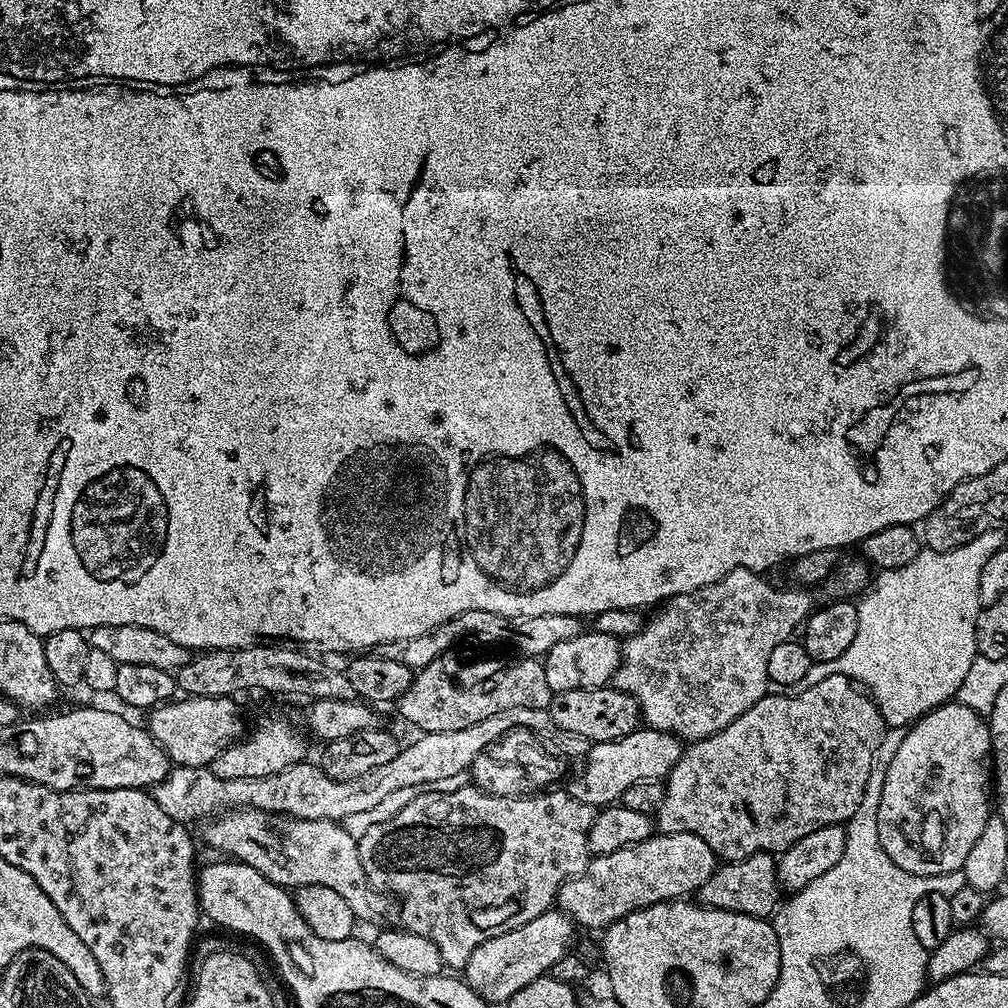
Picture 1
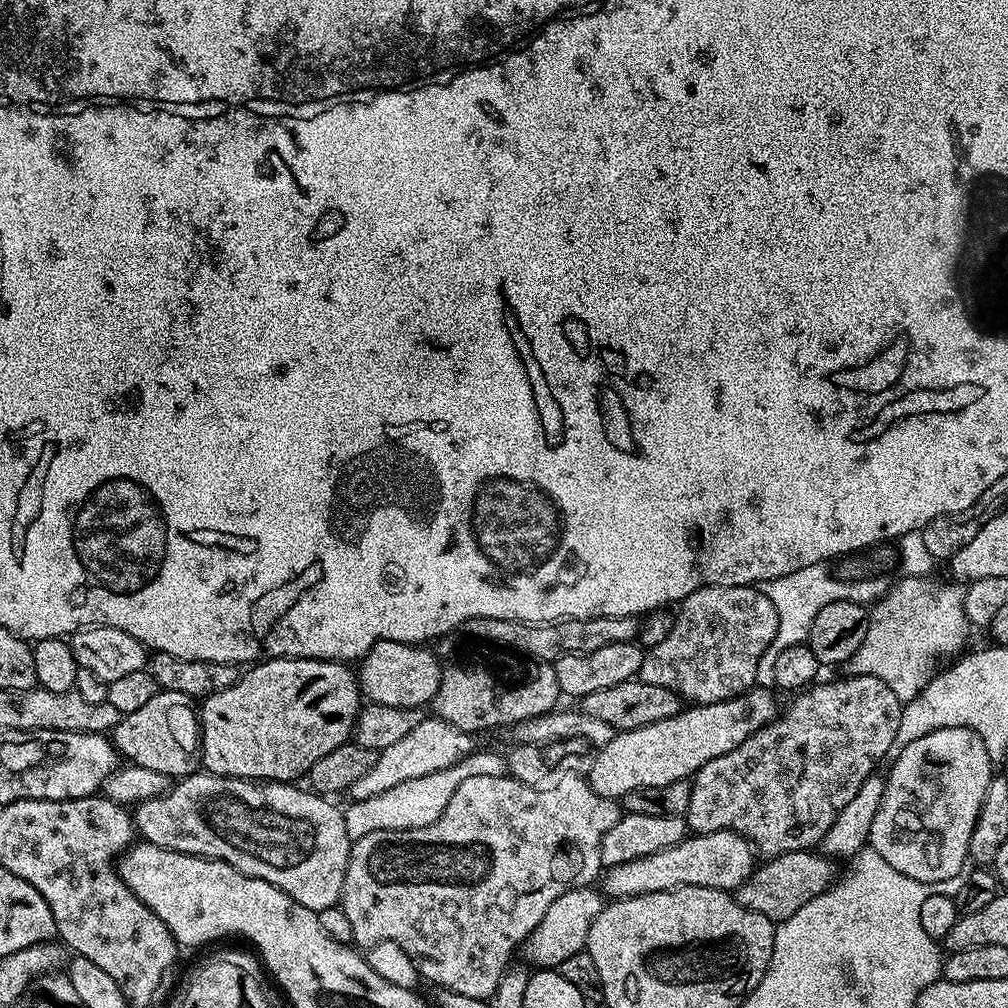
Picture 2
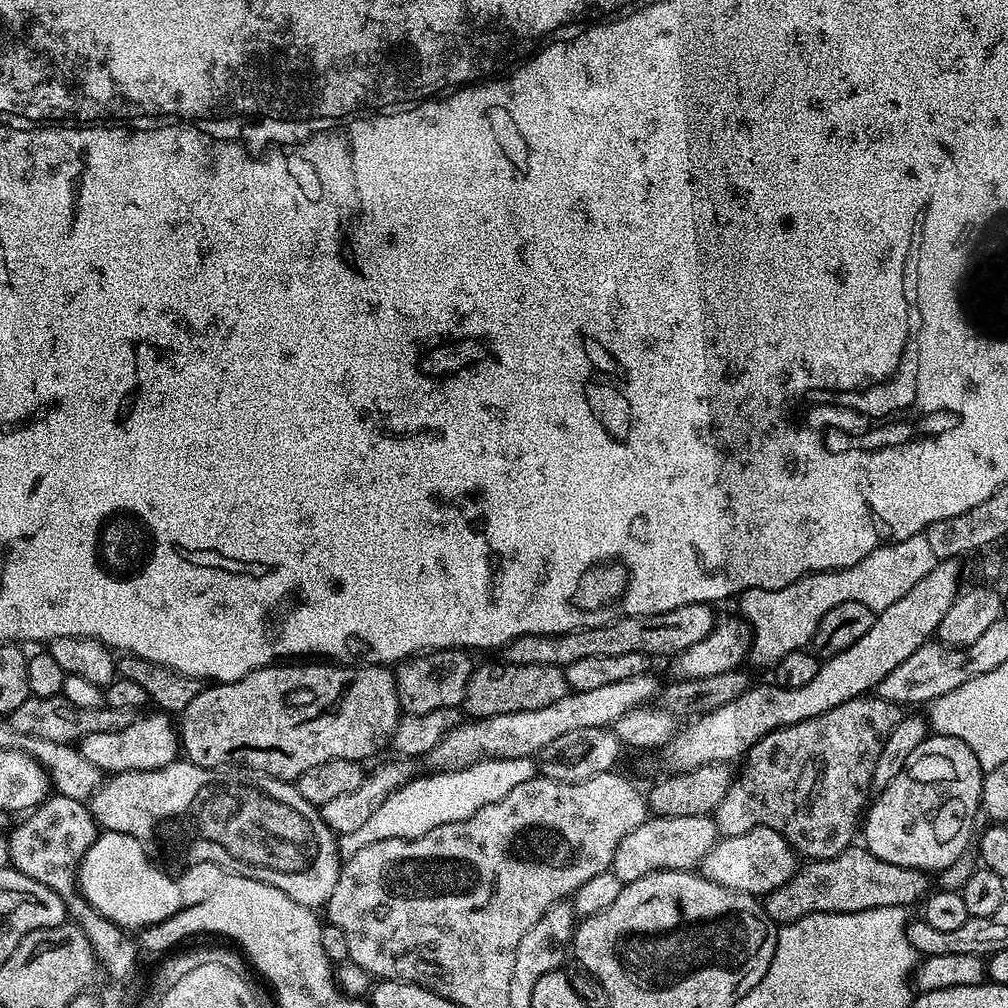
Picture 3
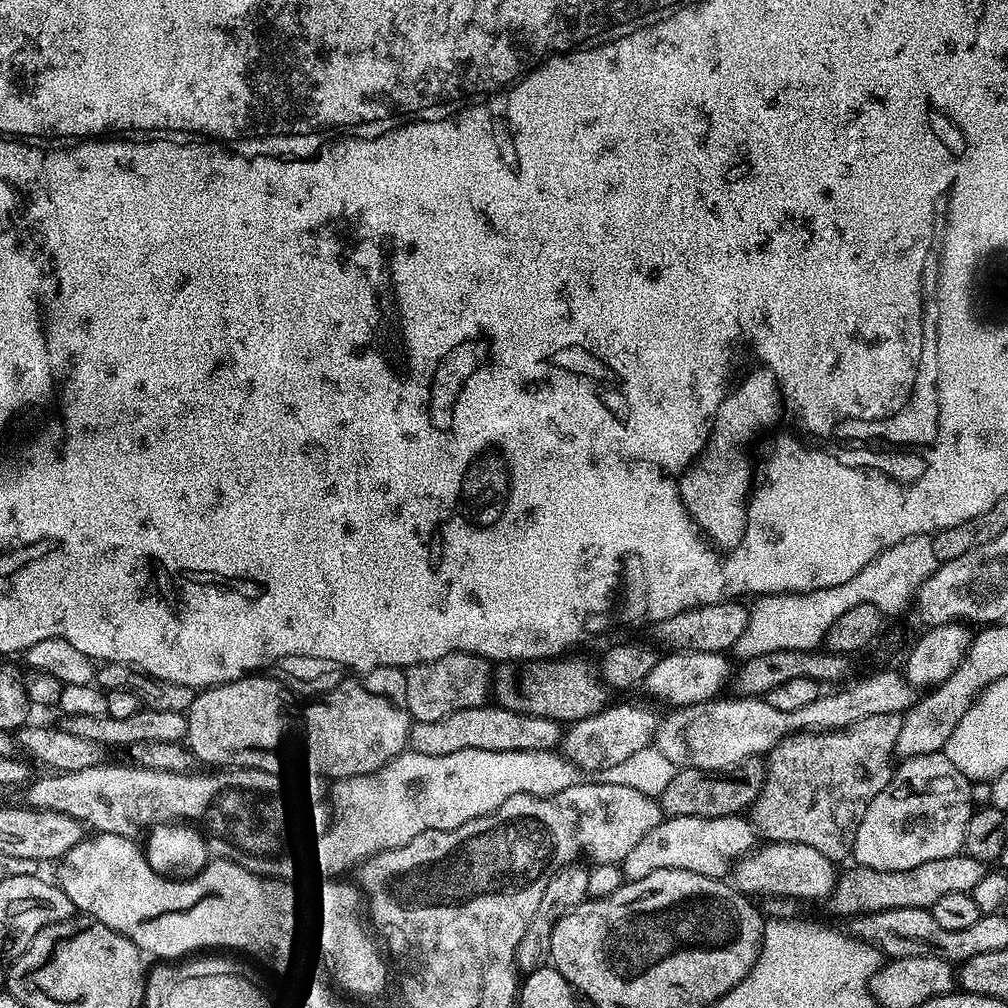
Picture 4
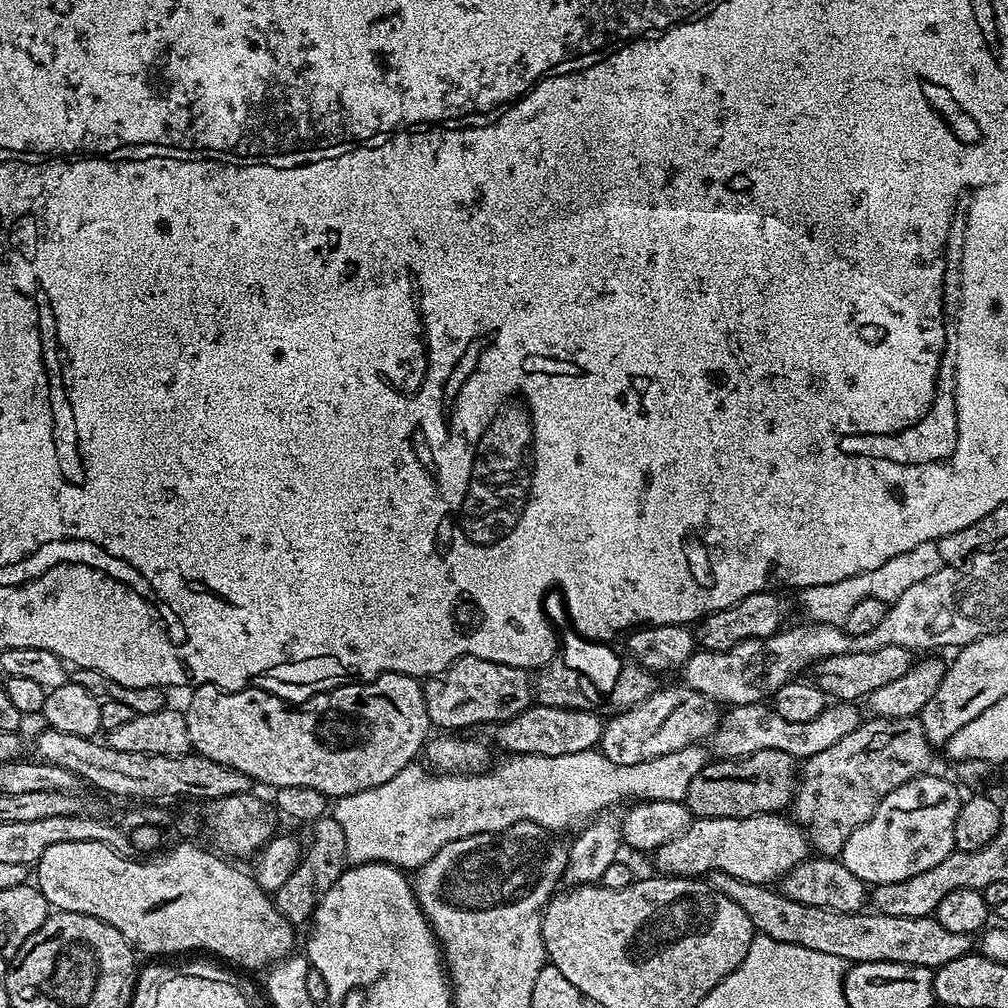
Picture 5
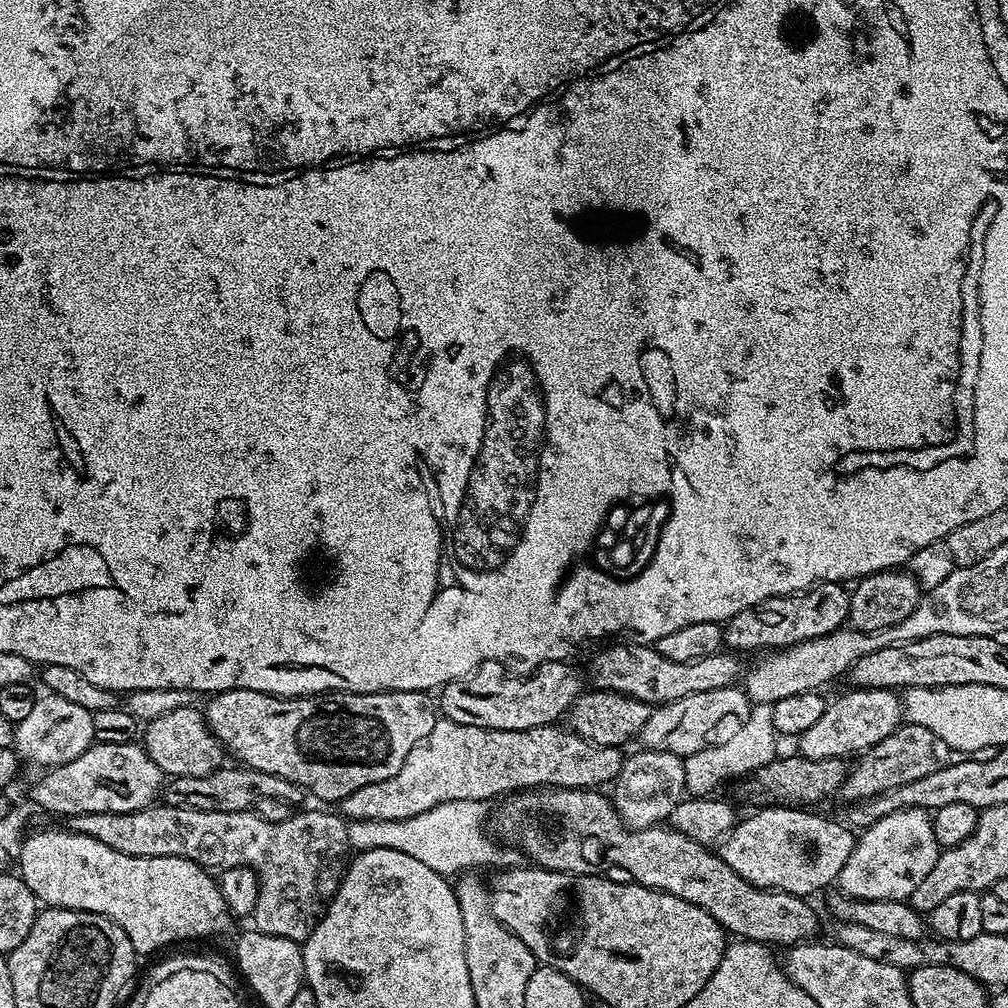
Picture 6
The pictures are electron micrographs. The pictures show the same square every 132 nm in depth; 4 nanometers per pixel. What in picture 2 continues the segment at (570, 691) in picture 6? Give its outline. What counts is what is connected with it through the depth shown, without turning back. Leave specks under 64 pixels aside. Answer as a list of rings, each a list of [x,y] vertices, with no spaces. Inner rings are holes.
[[[379,640],[358,664],[358,679],[363,699],[374,704],[399,708],[423,709],[431,705],[438,694],[444,668],[442,663],[440,664],[441,657],[428,648],[431,647],[403,644],[397,640]]]

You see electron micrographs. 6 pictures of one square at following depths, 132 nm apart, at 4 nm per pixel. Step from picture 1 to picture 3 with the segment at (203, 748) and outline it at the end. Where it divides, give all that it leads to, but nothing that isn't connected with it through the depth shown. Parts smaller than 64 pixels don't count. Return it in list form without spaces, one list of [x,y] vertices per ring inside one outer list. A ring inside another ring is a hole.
[[[168,714],[156,716],[141,715],[126,730],[110,730],[106,734],[90,734],[79,741],[78,747],[82,758],[94,762],[98,770],[105,774],[117,772],[145,772],[158,770],[167,764],[175,764],[182,752],[177,725]]]

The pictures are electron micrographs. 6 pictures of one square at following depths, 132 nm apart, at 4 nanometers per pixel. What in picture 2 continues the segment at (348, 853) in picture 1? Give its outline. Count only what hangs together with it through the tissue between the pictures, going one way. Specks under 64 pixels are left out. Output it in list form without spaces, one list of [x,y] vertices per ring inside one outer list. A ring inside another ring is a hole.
[[[207,770],[185,776],[177,784],[180,785],[169,787],[162,796],[135,805],[136,830],[147,843],[159,848],[172,848],[186,856],[224,860],[242,875],[272,884],[291,900],[317,914],[339,901],[340,885],[344,883],[344,872],[348,868],[350,837],[344,813],[331,804],[331,799],[312,790],[303,792],[292,782],[237,780],[235,776],[216,776]]]

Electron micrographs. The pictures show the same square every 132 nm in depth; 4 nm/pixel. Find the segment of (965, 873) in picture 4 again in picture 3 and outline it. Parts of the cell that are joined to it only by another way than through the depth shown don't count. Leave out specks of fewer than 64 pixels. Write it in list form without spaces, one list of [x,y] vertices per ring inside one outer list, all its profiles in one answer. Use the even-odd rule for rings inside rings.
[[[853,846],[834,858],[814,860],[805,863],[795,874],[789,878],[778,890],[768,893],[763,897],[764,912],[772,919],[773,925],[783,926],[792,924],[798,918],[809,916],[811,912],[829,912],[830,914],[842,914],[843,912],[857,912],[858,910],[874,910],[878,906],[898,906],[908,908],[912,904],[919,905],[929,895],[929,873],[920,872],[917,868],[906,866],[894,866],[894,862],[882,862],[863,846]]]

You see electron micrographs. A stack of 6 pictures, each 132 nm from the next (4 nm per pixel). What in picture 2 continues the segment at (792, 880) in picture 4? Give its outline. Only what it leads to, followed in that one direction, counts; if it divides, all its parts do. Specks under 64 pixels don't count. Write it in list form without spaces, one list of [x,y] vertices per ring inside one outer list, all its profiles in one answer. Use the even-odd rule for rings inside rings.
[[[701,832],[679,840],[666,850],[658,850],[658,854],[607,869],[602,876],[602,892],[612,900],[624,900],[628,896],[669,892],[686,886],[735,890],[750,878],[757,864],[757,853],[746,837],[739,836],[737,832]]]

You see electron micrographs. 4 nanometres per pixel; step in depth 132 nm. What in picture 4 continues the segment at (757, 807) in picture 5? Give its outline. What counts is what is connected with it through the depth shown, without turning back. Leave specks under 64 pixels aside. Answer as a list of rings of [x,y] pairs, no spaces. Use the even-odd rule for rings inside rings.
[[[751,756],[743,764],[729,768],[727,772],[681,768],[676,771],[674,778],[670,778],[666,790],[662,790],[658,797],[660,811],[665,817],[674,818],[722,818],[743,813],[751,809],[752,803],[758,798],[764,785],[765,771],[765,761],[758,756]]]

